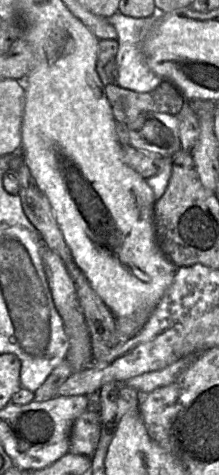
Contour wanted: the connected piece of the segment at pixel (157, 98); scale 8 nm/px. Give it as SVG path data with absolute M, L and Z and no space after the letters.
M163 80L154 90L139 93L115 84L105 86L106 95L115 120L127 126L144 112L158 112L177 116L185 98L168 80Z

